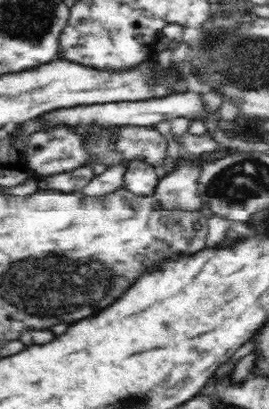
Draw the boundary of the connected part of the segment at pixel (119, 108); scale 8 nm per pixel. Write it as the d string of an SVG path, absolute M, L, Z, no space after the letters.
M186 92L173 94L165 98L151 98L139 102L109 102L108 104L91 104L90 106L75 106L74 108L61 108L43 115L43 121L51 125L103 125L105 127L123 127L125 125L151 127L165 120L177 118L193 120L209 120L209 114L205 112L205 104L200 94Z

